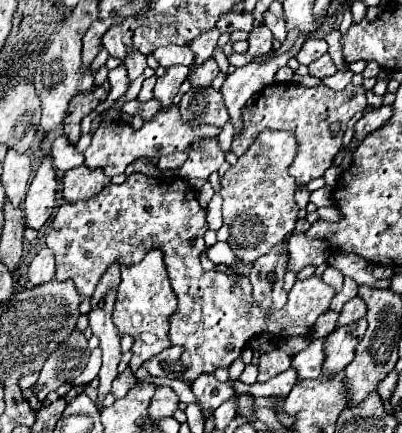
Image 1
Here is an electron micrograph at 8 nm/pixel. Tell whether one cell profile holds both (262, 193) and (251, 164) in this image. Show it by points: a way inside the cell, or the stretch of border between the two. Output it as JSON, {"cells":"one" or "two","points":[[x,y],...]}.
{"cells":"one","points":[[250,183]]}

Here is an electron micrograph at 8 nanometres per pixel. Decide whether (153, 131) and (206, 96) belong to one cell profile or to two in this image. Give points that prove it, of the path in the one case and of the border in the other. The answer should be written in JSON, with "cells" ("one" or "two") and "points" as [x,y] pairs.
{"cells":"two","points":[[178,105],[182,120],[188,122],[190,126],[215,126],[221,128]]}

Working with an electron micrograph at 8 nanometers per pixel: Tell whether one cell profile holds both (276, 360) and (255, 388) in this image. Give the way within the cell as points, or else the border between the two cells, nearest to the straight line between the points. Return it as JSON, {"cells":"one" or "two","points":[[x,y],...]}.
{"cells":"two","points":[[257,382],[260,384],[266,383],[269,379],[291,368]]}

